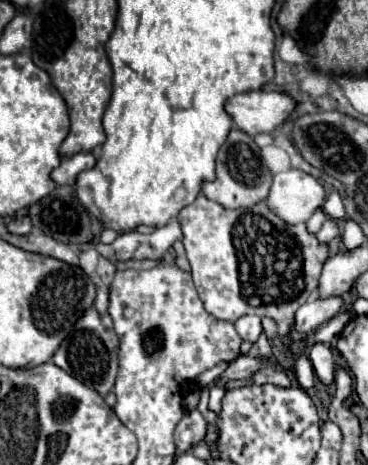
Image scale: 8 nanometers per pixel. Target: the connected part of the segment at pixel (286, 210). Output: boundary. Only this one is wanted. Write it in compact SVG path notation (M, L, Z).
M299 169L277 173L265 199L267 207L285 223L307 223L323 201L323 185Z

